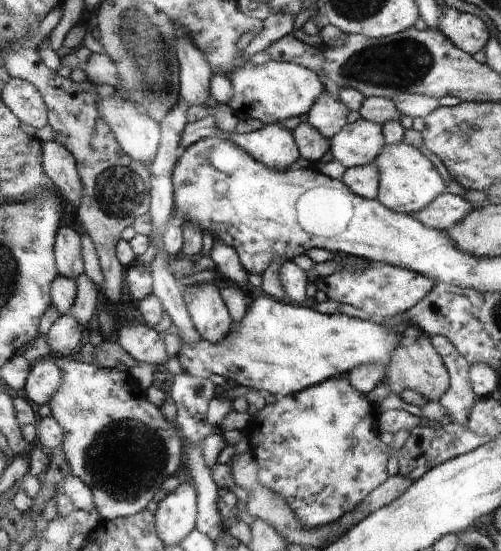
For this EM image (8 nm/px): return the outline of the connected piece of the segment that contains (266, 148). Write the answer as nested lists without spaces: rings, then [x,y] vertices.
[[[279,122],[264,125],[249,134],[223,134],[219,128],[215,134],[237,143],[249,156],[271,167],[293,166],[293,162],[299,158],[300,151],[294,133]]]

